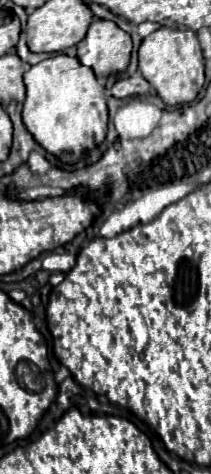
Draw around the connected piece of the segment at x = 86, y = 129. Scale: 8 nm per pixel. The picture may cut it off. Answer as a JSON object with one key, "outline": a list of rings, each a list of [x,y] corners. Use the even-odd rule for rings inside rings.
{"outline":[[[58,53],[32,65],[24,73],[24,83],[26,99],[22,121],[48,153],[60,157],[62,151],[68,151],[74,159],[78,159],[86,149],[104,141],[108,129],[106,95],[90,67],[84,67],[76,57]]]}

